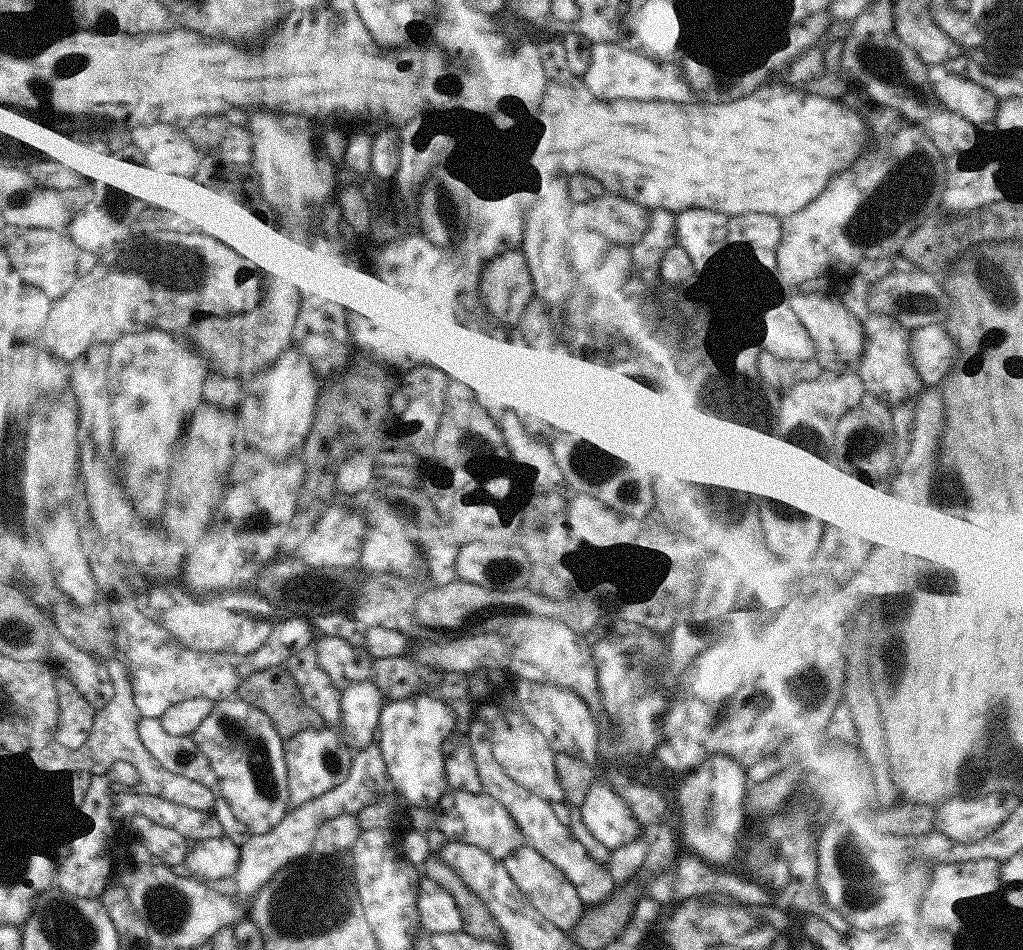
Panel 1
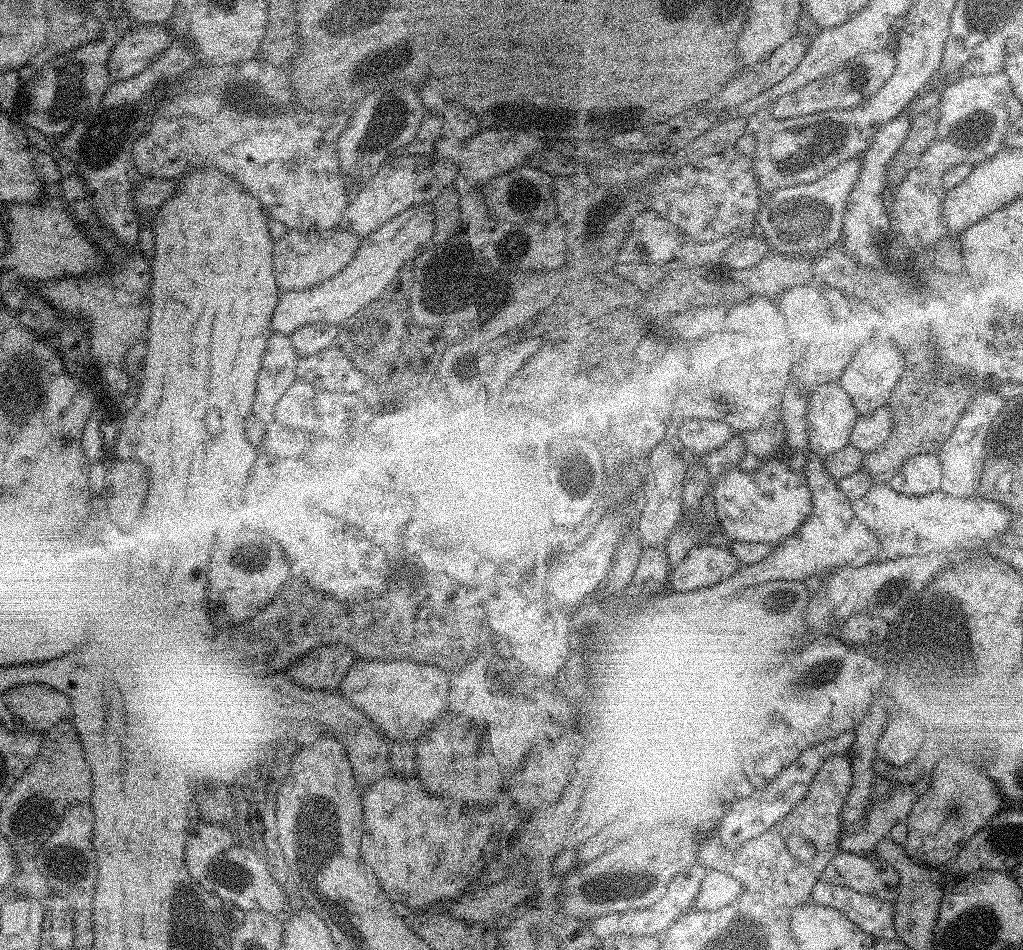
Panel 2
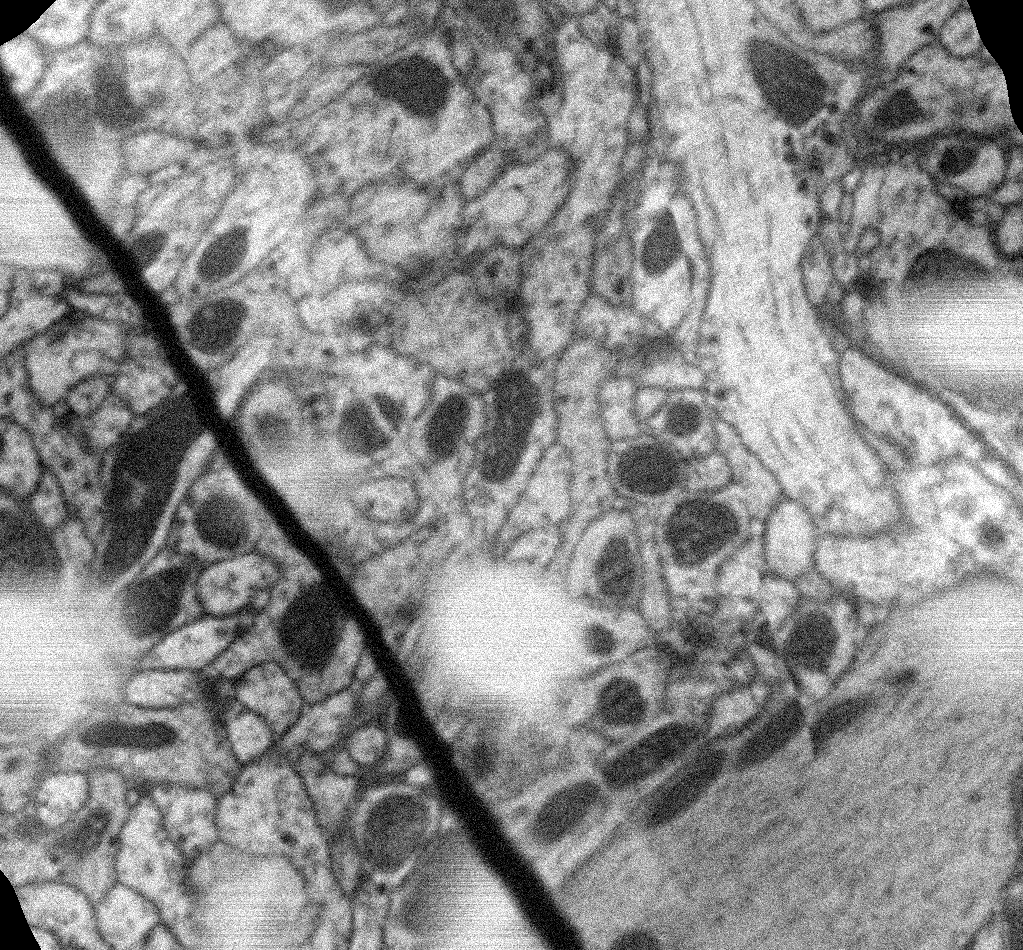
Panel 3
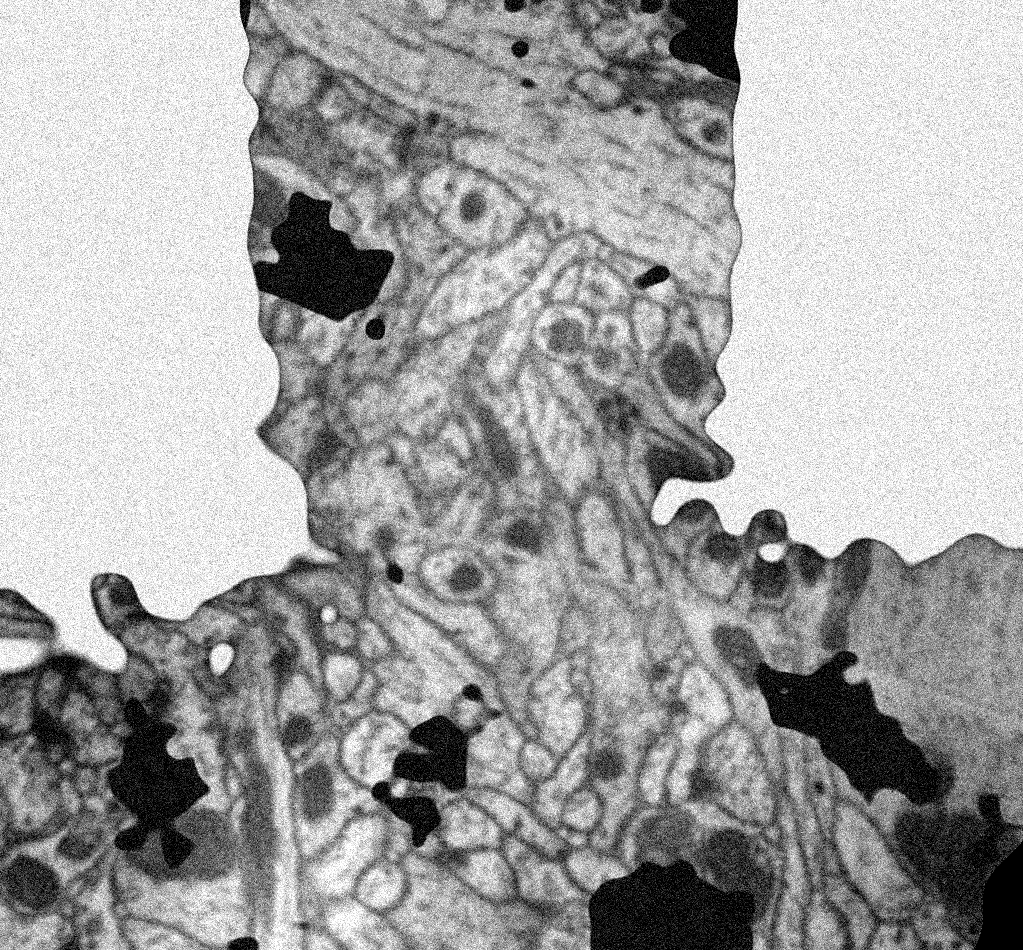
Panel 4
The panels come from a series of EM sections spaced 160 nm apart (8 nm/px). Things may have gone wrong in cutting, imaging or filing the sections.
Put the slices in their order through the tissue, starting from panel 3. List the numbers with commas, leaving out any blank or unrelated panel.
3, 4, 2, 1

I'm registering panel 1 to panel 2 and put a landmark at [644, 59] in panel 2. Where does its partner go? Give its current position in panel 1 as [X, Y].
[958, 653]

